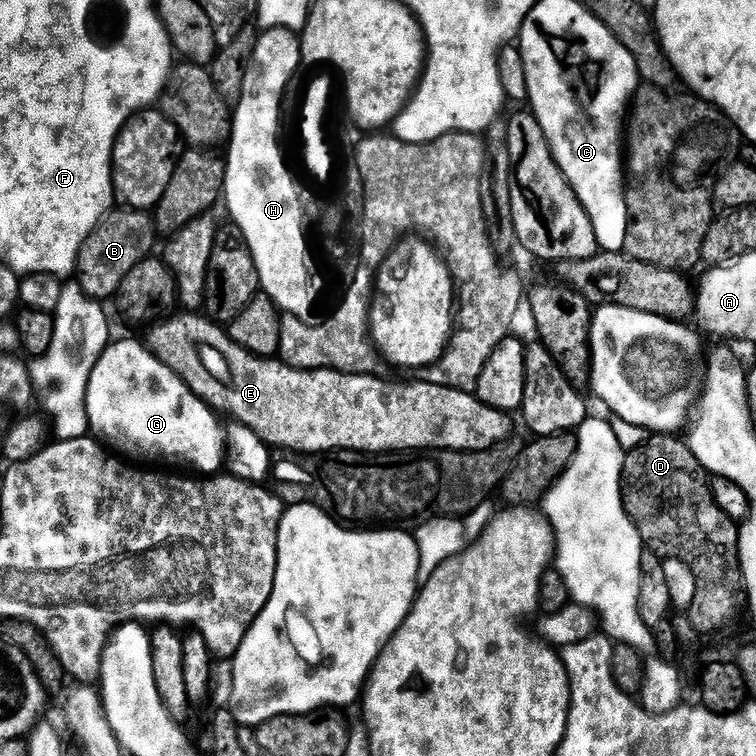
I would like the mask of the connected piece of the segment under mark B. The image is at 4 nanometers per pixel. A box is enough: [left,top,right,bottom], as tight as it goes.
[75,211,158,302]

